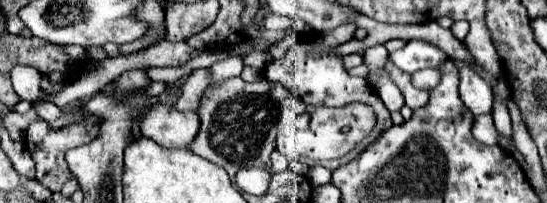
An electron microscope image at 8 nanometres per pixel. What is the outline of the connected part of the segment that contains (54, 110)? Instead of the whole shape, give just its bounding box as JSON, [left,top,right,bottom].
[35,102,63,122]

